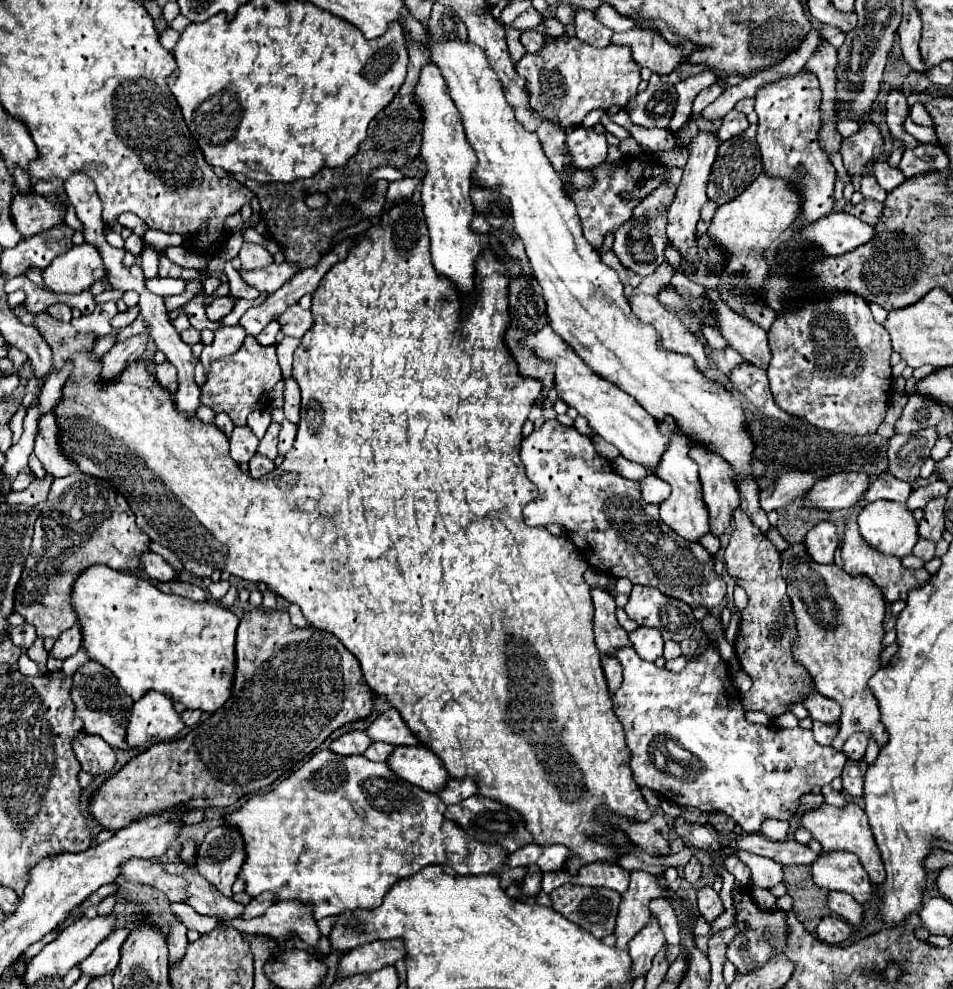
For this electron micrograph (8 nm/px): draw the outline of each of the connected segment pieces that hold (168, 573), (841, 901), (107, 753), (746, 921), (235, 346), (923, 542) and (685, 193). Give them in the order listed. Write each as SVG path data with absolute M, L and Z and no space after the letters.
M144 551L140 555L140 565L142 565L142 571L152 581L172 581L174 575L176 575L176 569L172 565L168 565L160 555L156 555L152 551Z
M842 891L828 893L828 907L830 907L830 911L848 919L852 925L860 925L860 921L862 921L862 907L850 895L846 895Z
M80 731L76 735L76 739L72 741L72 749L74 749L74 755L80 761L82 769L92 775L106 773L116 763L114 749L98 735L90 735L90 733Z
M734 889L734 909L736 909L736 921L734 925L744 927L736 933L736 937L728 943L728 961L738 969L738 973L752 973L760 967L764 967L772 955L784 953L788 945L788 927L786 927L786 911L764 911L756 905L750 889Z
M240 325L218 329L218 331L214 333L214 341L212 341L212 345L204 347L204 351L202 351L202 355L200 355L200 361L202 361L204 369L210 371L212 361L236 353L236 351L240 349L244 337L246 337L246 333L242 331Z
M918 539L918 543L914 545L912 551L916 557L920 557L922 561L930 561L934 557L934 543L928 539Z
M700 131L690 141L690 145L688 145L690 159L688 159L688 163L684 167L684 175L682 175L682 181L680 181L680 185L676 189L674 201L666 211L666 217L668 217L668 225L666 225L668 227L668 241L692 267L694 267L694 263L700 263L700 259L702 259L702 253L700 253L700 249L696 245L696 223L700 219L700 209L708 199L706 197L706 183L708 183L708 175L710 175L718 145L720 145L720 139L714 133L708 133L708 131Z

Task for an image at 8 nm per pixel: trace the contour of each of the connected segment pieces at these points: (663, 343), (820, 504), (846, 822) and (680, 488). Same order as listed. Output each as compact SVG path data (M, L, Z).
M652 295L630 297L630 307L642 323L652 325L660 333L660 347L690 355L700 373L708 371L708 357L704 353L704 345L700 345L698 337L684 327L676 313L664 309Z
M836 473L820 479L806 495L804 505L816 511L838 511L852 507L868 487L866 473Z
M822 803L816 809L808 809L800 817L800 825L812 833L812 837L822 845L824 851L850 851L856 853L866 873L870 875L872 883L884 881L884 867L880 859L880 851L874 843L874 835L868 825L868 817L864 809L860 809L856 803L848 803L846 807L832 807L828 803Z
M670 417L662 419L662 423L658 421L658 429L662 431L662 435L668 437L668 445L666 445L666 451L662 453L660 465L654 469L654 473L658 477L662 477L664 481L668 481L670 487L672 487L670 497L660 503L660 517L662 517L662 521L670 529L674 529L684 539L698 541L698 537L708 533L708 511L706 511L706 505L702 501L702 487L700 487L700 479L698 479L698 465L688 455L690 441L688 441L686 435L682 435L678 425Z

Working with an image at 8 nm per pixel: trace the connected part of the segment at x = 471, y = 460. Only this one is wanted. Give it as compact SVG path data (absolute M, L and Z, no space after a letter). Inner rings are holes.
M400 203L384 211L382 223L362 233L362 243L356 243L356 247L350 249L350 255L342 263L336 263L314 291L314 327L306 331L294 353L292 377L298 381L302 391L298 437L286 453L284 463L260 479L252 479L248 473L240 471L238 463L228 455L228 437L216 425L206 425L196 417L186 419L186 415L178 413L174 409L172 395L154 383L154 375L142 361L126 367L114 383L98 383L100 361L90 355L96 341L94 335L78 333L70 323L56 321L46 313L40 313L34 325L42 331L54 351L54 367L62 367L66 359L74 361L74 373L70 375L64 387L64 397L54 411L58 417L64 453L74 457L84 473L106 479L118 489L136 515L136 525L150 537L150 541L156 541L176 553L184 563L184 569L200 579L210 577L212 571L228 571L230 575L246 581L264 581L276 595L298 605L310 627L328 631L346 645L346 649L358 659L366 685L376 695L386 697L390 705L400 711L412 735L444 761L452 779L470 777L478 787L478 795L498 799L502 805L518 811L536 845L566 845L572 851L572 857L568 857L564 871L576 875L590 863L616 863L620 855L638 849L614 823L600 823L596 813L598 807L606 807L612 815L630 821L648 821L652 813L630 771L630 751L626 747L624 729L614 715L612 697L600 665L600 651L594 643L594 607L590 603L590 587L584 581L588 563L580 557L582 553L574 547L574 543L570 543L570 539L556 537L546 527L528 527L522 519L522 509L538 495L534 483L526 477L524 463L520 459L522 425L528 419L534 399L540 395L540 387L534 379L522 379L518 375L514 359L510 359L510 353L502 343L502 331L506 331L508 323L508 281L508 269L486 249L476 261L478 297L468 315L462 317L458 289L432 267L430 239L420 205ZM598 835L608 843L596 841L594 837Z

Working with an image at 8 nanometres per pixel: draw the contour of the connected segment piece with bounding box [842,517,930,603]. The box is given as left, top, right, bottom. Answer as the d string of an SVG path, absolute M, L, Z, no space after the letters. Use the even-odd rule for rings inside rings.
M856 517L848 519L848 527L846 527L846 533L844 533L844 541L842 541L842 559L844 559L844 569L848 573L864 573L872 579L872 583L884 593L884 599L888 603L894 603L898 599L906 599L908 597L908 591L912 587L918 587L922 583L926 583L926 579L930 579L930 573L926 569L906 569L902 567L900 559L898 557L892 557L892 555L882 555L880 551L874 551L864 539L862 535L858 533L858 525L856 525Z

